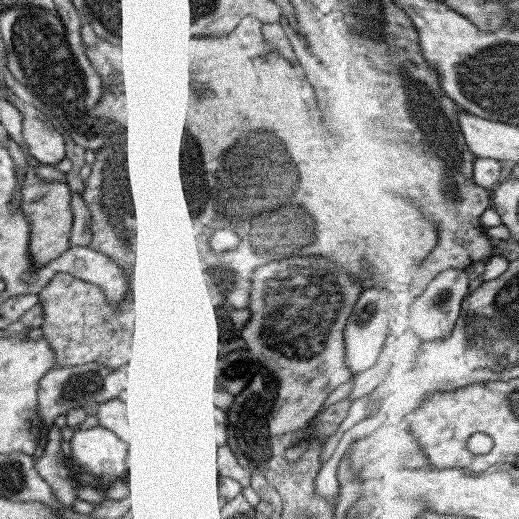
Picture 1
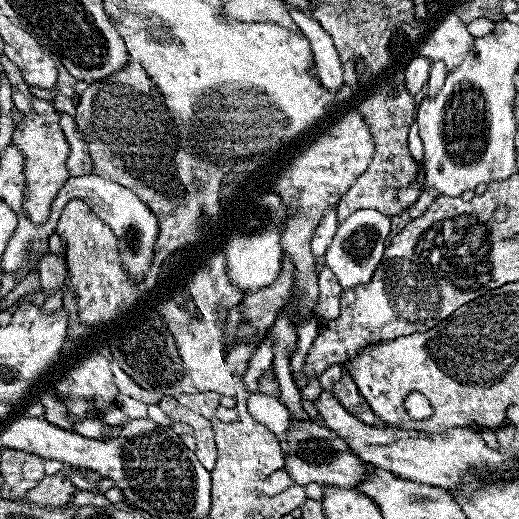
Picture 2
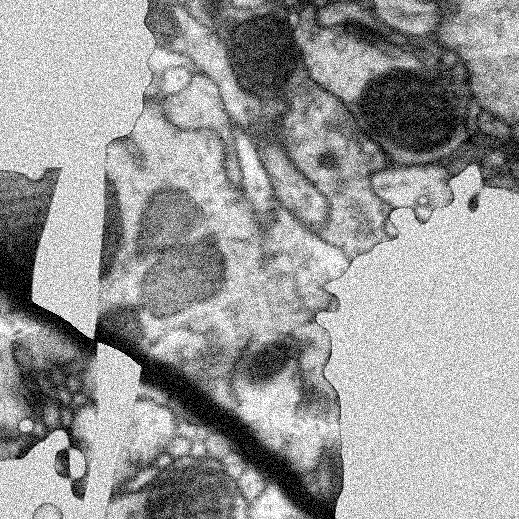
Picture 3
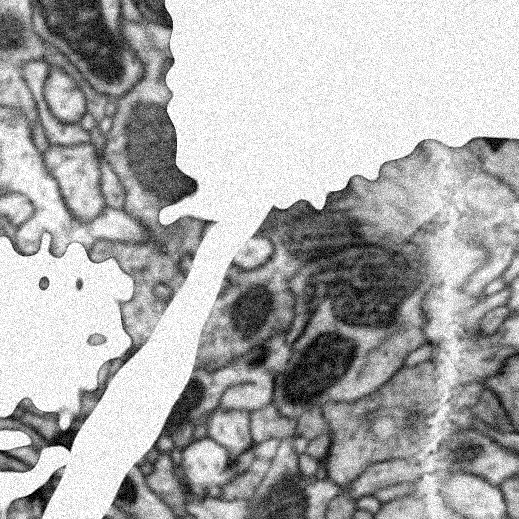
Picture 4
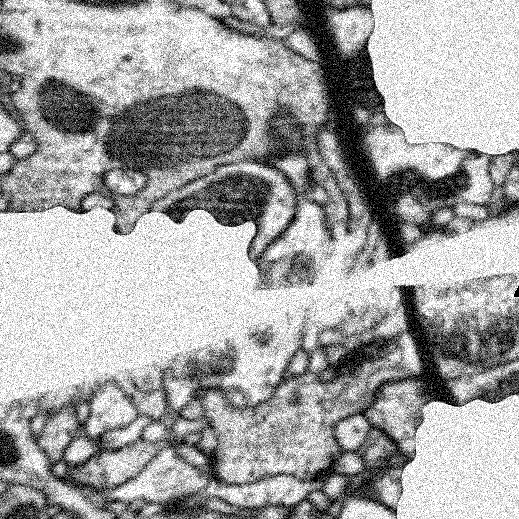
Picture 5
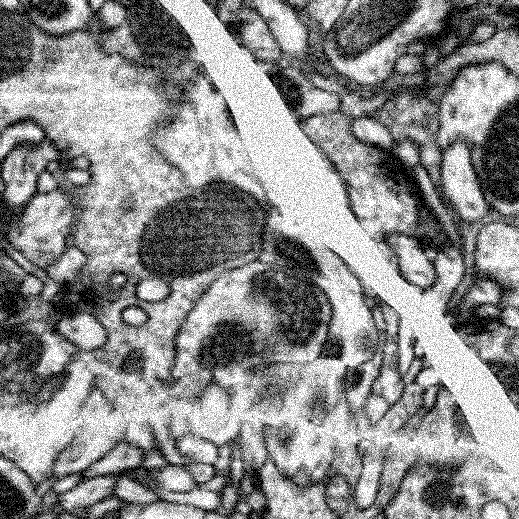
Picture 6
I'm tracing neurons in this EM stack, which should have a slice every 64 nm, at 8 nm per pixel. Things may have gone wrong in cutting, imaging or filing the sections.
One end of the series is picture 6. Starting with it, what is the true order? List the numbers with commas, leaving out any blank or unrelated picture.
6, 5, 4, 1, 2, 3

